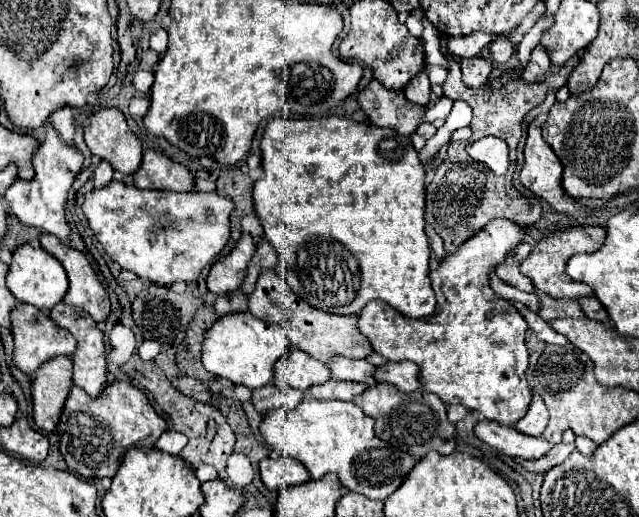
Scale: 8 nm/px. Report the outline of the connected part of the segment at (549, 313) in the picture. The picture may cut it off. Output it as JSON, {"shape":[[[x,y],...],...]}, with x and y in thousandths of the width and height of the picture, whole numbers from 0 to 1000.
{"shape":[[[840,557],[834,565],[840,569],[840,580],[844,580],[840,607],[850,619],[865,619],[865,615],[912,615],[912,600],[909,600],[909,592],[906,592],[903,580],[862,576],[862,573],[850,569]]]}

